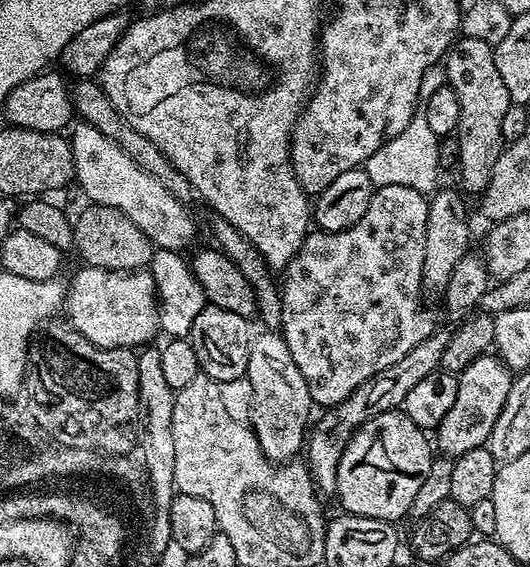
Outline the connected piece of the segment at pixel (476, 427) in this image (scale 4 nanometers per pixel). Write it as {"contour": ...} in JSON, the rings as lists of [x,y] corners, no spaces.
{"contour":[[[486,353],[474,360],[469,367],[463,369],[458,374],[458,378],[456,402],[453,403],[448,415],[445,415],[445,419],[435,430],[438,452],[452,459],[462,456],[470,449],[481,448],[488,442],[505,405],[513,375],[498,356]]]}

